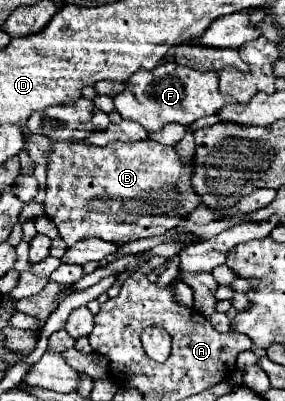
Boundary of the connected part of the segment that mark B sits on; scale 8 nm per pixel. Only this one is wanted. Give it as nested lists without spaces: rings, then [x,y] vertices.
[[[64,140],[52,142],[46,156],[48,188],[44,210],[46,216],[56,224],[60,238],[66,242],[66,246],[74,246],[78,240],[90,236],[116,244],[160,236],[174,228],[180,220],[188,218],[200,206],[200,196],[190,182],[192,164],[182,164],[174,146],[164,146],[154,140],[128,143],[114,141],[106,146],[94,146],[86,140]]]

